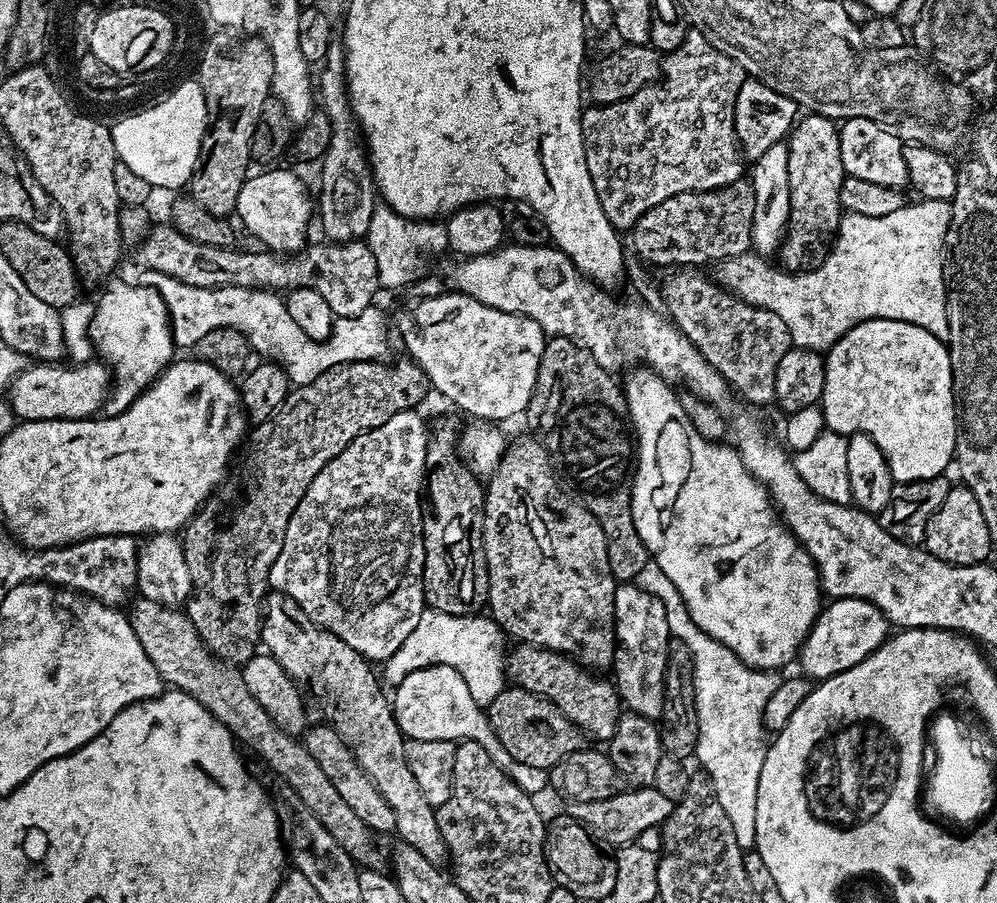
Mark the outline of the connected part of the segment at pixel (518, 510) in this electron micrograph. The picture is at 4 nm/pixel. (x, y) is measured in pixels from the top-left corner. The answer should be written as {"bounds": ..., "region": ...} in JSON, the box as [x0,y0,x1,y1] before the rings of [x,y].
{"bounds":[484,439,618,670],"region":[[[539,439],[520,440],[516,445],[509,447],[500,460],[496,471],[492,473],[486,484],[484,493],[484,557],[488,563],[488,602],[490,615],[509,637],[516,642],[532,645],[533,648],[545,648],[561,652],[571,660],[576,660],[589,670],[611,669],[616,659],[616,619],[614,618],[614,594],[618,581],[610,574],[610,558],[606,554],[606,534],[602,534],[602,526],[594,514],[584,505],[583,499],[571,496],[560,485],[556,472],[552,469],[554,456]]]}

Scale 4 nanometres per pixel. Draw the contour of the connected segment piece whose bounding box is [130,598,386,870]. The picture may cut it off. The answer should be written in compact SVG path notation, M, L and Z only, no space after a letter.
M140 598L137 601L130 611L134 634L138 634L142 650L146 650L150 662L154 662L165 685L193 696L232 731L233 737L245 749L253 748L296 791L297 798L308 807L305 808L307 815L318 818L318 822L322 822L334 837L334 842L338 842L338 846L342 846L357 865L368 870L379 869L386 856L380 853L372 829L358 818L358 814L354 814L354 809L342 799L342 794L338 794L334 782L330 782L322 766L314 762L314 754L310 754L295 735L279 728L270 714L258 706L258 698L250 694L243 671L237 665L227 664L213 656L202 642L198 630L194 630L194 622L190 622L187 611L167 608L154 600Z

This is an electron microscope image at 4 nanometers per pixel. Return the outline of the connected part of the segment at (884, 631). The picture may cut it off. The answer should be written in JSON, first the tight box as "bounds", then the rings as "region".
{"bounds":[798,598,890,682],"region":[[[842,598],[829,599],[821,607],[816,616],[810,634],[804,639],[798,657],[799,671],[807,679],[819,682],[838,674],[842,670],[850,670],[850,666],[858,666],[874,650],[883,646],[890,635],[888,619],[869,600]]]}

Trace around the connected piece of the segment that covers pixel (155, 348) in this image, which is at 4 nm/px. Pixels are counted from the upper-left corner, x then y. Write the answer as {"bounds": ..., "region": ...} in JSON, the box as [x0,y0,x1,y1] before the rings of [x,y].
{"bounds":[89,282,177,414],"region":[[[143,282],[112,288],[101,300],[97,299],[95,305],[96,314],[89,324],[89,338],[95,348],[95,355],[106,362],[117,377],[111,385],[106,408],[112,414],[124,412],[145,388],[149,388],[160,377],[177,355],[172,345],[174,337],[168,307],[159,292]]]}

